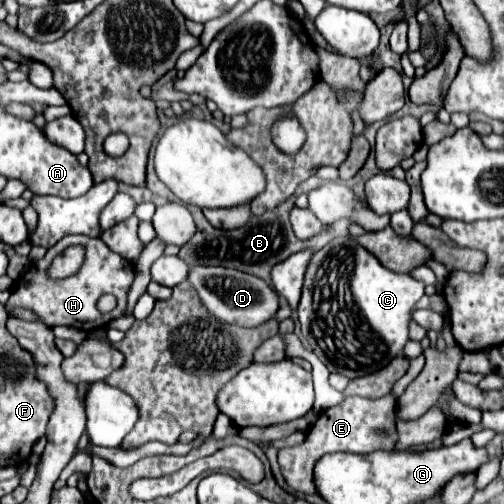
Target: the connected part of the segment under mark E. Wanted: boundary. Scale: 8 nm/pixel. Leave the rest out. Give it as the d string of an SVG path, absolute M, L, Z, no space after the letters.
M390 394L378 400L368 400L362 396L348 396L340 404L320 414L314 428L310 428L304 444L282 448L278 452L278 464L290 488L302 494L312 494L316 492L314 464L320 456L328 452L370 454L376 450L392 450L394 444L396 444L396 400Z

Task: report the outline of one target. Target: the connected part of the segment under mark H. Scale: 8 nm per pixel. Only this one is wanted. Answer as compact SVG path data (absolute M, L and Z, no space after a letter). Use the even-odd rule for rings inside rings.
M66 236L64 240L60 240L56 246L52 246L46 256L38 262L34 262L30 266L30 270L16 282L10 300L6 302L6 312L10 314L14 308L24 308L30 310L38 316L38 320L50 328L54 326L72 326L84 332L90 332L94 328L104 328L108 322L116 320L122 316L122 312L126 310L126 294L128 288L134 280L134 266L132 262L128 262L126 258L122 258L120 254L112 252L100 238L90 238L90 236ZM76 242L86 242L86 258L80 266L80 270L74 276L68 278L50 278L48 276L48 268L52 264L52 260L64 252L68 246L74 246ZM102 294L114 294L118 298L118 306L108 312L108 314L100 314L96 308L96 302Z

